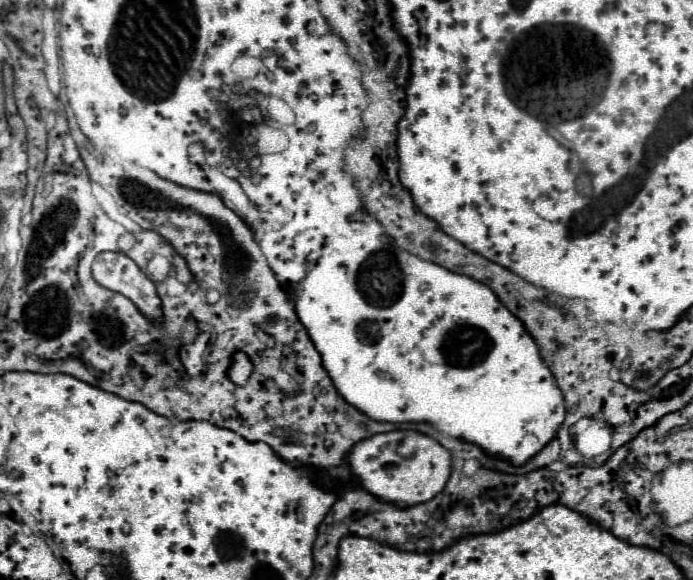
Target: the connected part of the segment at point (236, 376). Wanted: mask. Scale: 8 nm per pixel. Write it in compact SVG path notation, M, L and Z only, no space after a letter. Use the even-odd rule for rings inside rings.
M237 353L237 361L233 361L233 369L229 369L229 377L241 385L241 381L245 381L251 371L253 365L249 365L249 357L245 357L245 353Z

